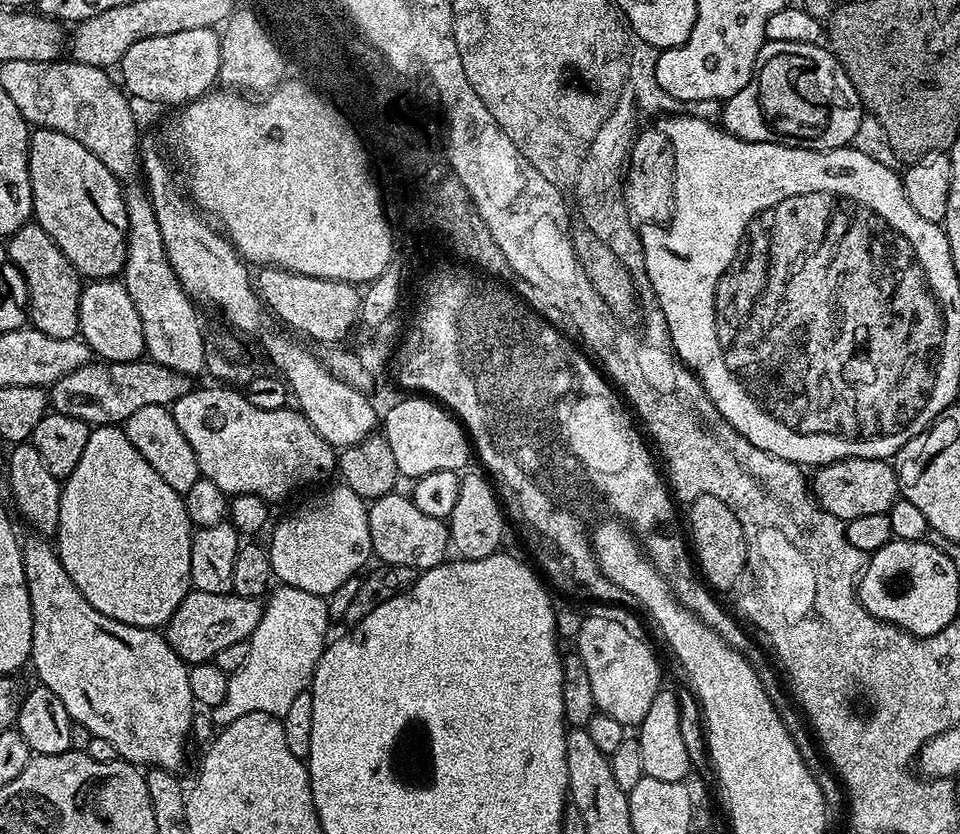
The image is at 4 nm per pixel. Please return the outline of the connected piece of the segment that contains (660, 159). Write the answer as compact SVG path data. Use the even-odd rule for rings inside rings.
M643 129L632 143L624 179L624 201L629 213L641 223L664 224L671 219L675 180L672 143L663 129ZM640 219L640 220L639 220Z

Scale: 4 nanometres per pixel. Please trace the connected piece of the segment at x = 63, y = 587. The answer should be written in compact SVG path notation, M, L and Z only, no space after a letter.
M30 535L32 536L28 538L26 536L23 539L21 552L23 554L24 573L26 574L26 586L30 594L30 610L32 611L32 654L30 664L31 667L36 667L36 676L40 679L37 681L43 687L54 690L54 694L58 694L58 698L62 698L62 706L66 706L73 722L86 726L86 730L90 730L93 737L106 738L106 742L110 742L110 746L114 746L119 759L127 760L129 764L147 766L148 768L180 770L180 767L184 764L184 747L190 744L193 698L190 690L190 678L188 677L189 665L184 663L184 660L168 645L167 639L157 629L130 626L126 622L106 618L106 614L94 610L94 606L90 606L90 602L86 602L82 590L78 590L78 586L74 586L70 574L66 573L66 568L61 564L55 545L43 535Z

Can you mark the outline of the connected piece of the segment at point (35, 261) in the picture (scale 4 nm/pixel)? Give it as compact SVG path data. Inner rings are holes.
M35 222L23 224L16 233L7 237L6 247L8 259L12 261L28 287L28 315L31 327L36 328L42 334L50 334L50 338L77 338L80 336L80 293L82 291L82 277L76 268L58 250L58 246Z

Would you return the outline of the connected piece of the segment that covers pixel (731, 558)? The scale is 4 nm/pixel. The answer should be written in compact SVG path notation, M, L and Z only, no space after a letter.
M713 496L695 497L688 506L687 531L690 533L690 544L703 579L713 589L735 589L744 575L744 564L748 561L748 547L742 534L742 522L738 522L734 510L726 506L726 502L718 502L718 498Z

